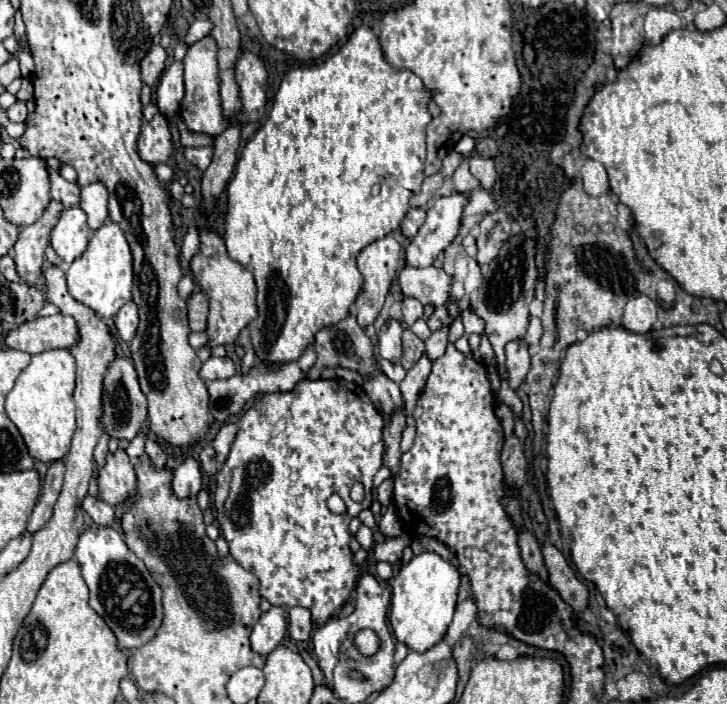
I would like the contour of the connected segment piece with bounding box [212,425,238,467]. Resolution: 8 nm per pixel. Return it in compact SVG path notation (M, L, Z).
M222 425L220 431L218 431L218 435L216 435L216 439L212 441L212 447L216 449L218 467L226 461L228 451L230 451L230 445L232 445L232 441L234 441L234 437L236 437L236 431L238 431L236 425Z

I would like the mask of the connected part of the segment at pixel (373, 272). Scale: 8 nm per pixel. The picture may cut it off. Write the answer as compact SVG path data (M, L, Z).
M386 235L370 245L366 245L360 255L358 255L358 271L364 275L364 285L356 297L356 319L360 327L368 327L374 323L374 319L378 317L380 309L384 307L384 299L390 291L390 283L396 277L396 269L398 269L398 255L400 255L400 243L392 237Z

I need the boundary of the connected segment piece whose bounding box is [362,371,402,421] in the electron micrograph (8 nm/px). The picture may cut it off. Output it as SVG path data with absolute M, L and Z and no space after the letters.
M378 371L378 375L364 379L362 389L366 391L366 395L372 399L374 407L378 407L378 411L386 417L390 417L390 413L402 405L402 395L400 395L400 387L398 383L390 381L382 371Z

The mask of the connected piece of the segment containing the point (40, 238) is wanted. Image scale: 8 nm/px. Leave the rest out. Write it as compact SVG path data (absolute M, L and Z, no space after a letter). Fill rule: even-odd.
M50 201L44 215L36 223L20 227L20 237L14 245L14 261L16 261L18 275L28 285L40 283L44 251L50 239L50 231L58 223L62 211L64 211L64 205L60 201Z

